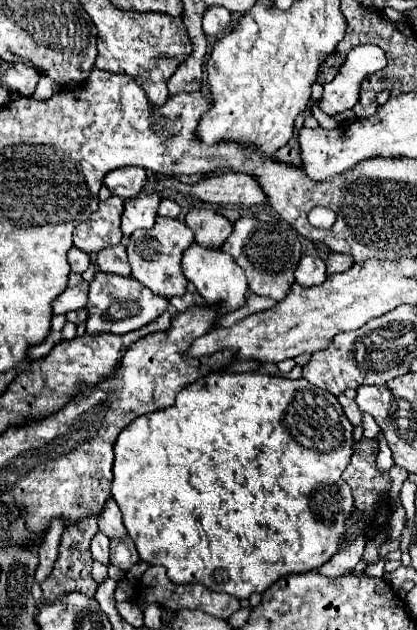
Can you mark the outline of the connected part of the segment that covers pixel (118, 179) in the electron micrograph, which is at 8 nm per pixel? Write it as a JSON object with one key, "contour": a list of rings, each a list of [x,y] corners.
{"contour":[[[115,169],[111,173],[105,175],[105,187],[113,193],[119,195],[123,199],[129,197],[137,197],[147,181],[147,173],[145,169]]]}

